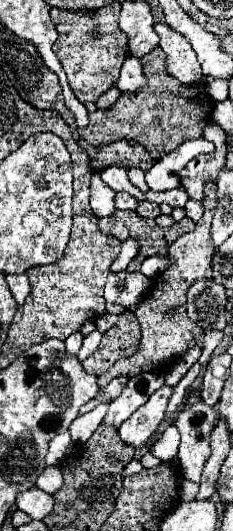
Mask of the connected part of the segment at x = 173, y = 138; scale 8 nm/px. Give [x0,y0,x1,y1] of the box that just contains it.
[78,47,212,159]

